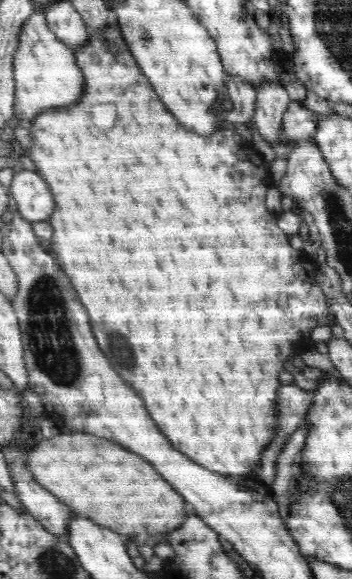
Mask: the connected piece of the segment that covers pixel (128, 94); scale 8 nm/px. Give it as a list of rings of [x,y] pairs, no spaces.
[[[108,25],[102,31],[88,32],[89,40],[79,47],[80,51],[74,51],[77,63],[84,72],[86,91],[76,105],[41,111],[40,115],[31,120],[29,131],[32,145],[26,153],[21,153],[34,161],[35,172],[48,184],[56,201],[56,209],[48,219],[53,229],[50,247],[58,259],[60,269],[70,278],[73,288],[80,295],[81,304],[88,309],[90,325],[101,352],[120,373],[120,377],[130,383],[132,389],[144,399],[150,417],[168,437],[168,441],[178,451],[186,453],[192,461],[210,471],[222,475],[252,473],[260,465],[262,449],[274,437],[274,401],[277,389],[281,386],[278,375],[283,370],[283,362],[290,356],[296,357],[294,349],[300,343],[310,341],[312,329],[328,325],[329,305],[315,280],[318,264],[315,260],[306,261],[302,251],[290,246],[290,237],[280,229],[277,217],[267,209],[266,192],[273,185],[264,181],[267,174],[264,169],[244,162],[242,146],[246,142],[242,137],[232,129],[220,129],[206,137],[184,129],[175,115],[158,100],[150,81],[129,53],[120,31]]]

